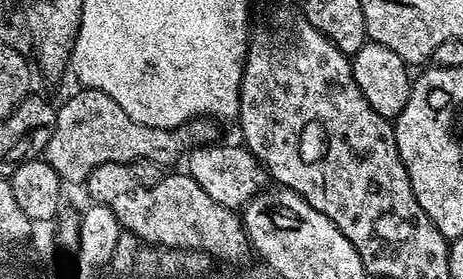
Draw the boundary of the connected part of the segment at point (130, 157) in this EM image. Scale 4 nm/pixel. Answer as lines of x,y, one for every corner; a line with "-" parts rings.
85,88
79,92
59,102
54,131
42,154
43,160
58,171
61,182
68,184
69,181
72,185
79,181
80,184
87,182
90,171
94,171
94,167
102,167
102,163
131,166
138,159
154,159
154,163
169,167
191,152
194,142
210,143
217,138
213,124
205,118
193,118
176,129
146,127
146,123
130,119
130,115
126,115
110,95

